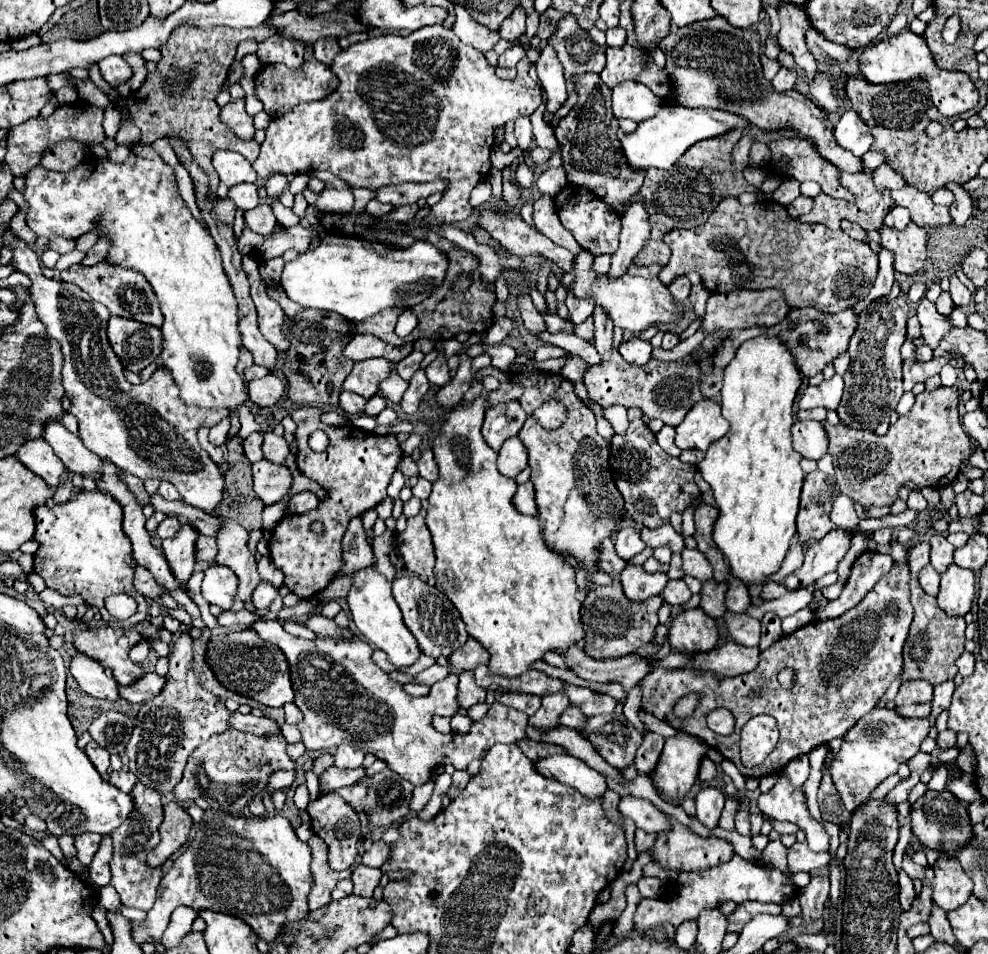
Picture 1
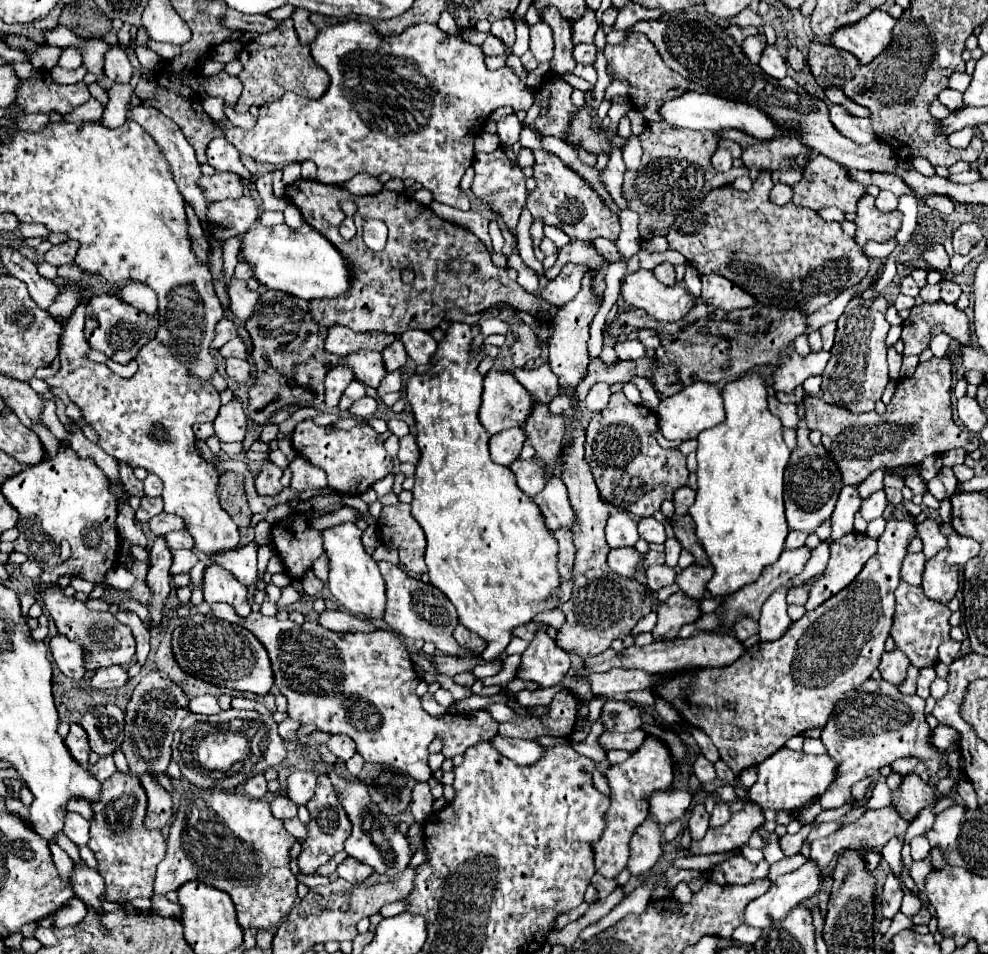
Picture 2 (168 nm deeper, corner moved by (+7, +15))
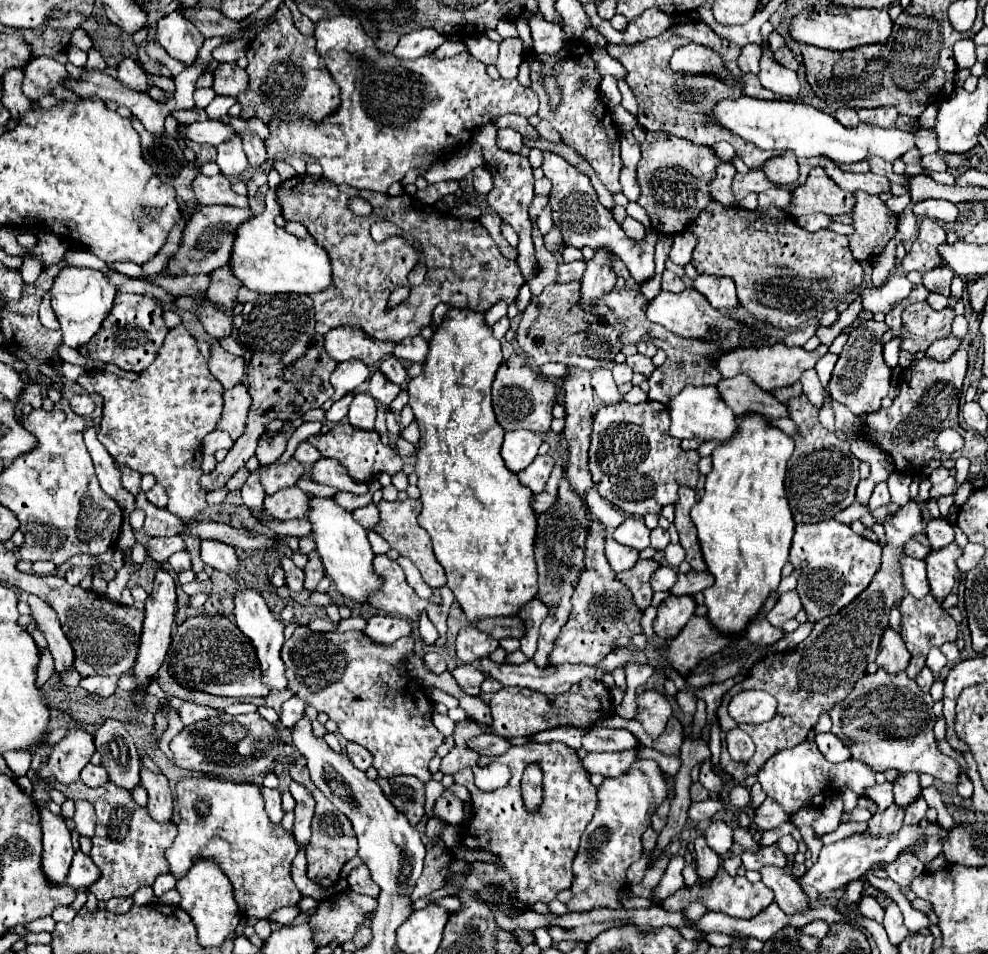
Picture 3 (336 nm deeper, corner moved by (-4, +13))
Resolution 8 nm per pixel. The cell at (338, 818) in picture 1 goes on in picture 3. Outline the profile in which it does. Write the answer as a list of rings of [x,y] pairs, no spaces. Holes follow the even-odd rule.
[[[296,756],[290,764],[290,776],[292,780],[300,782],[316,800],[316,810],[314,810],[314,820],[312,820],[312,840],[310,846],[306,848],[306,860],[308,860],[308,878],[316,884],[320,884],[322,888],[332,888],[338,878],[340,878],[340,870],[342,866],[356,856],[358,852],[358,842],[352,830],[352,824],[348,822],[348,818],[344,818],[344,814],[340,814],[326,798],[324,794],[320,794],[320,790],[316,790],[316,786],[312,786],[310,778],[308,778],[308,768],[302,756]]]

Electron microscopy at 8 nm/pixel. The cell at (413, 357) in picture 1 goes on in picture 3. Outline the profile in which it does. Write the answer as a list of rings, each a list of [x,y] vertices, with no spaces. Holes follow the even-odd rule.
[[[388,356],[388,358],[382,362],[380,370],[382,370],[382,374],[384,374],[390,382],[394,382],[394,384],[404,384],[404,382],[406,382],[406,370],[404,370],[404,366],[402,366],[402,362],[400,362],[398,358]]]

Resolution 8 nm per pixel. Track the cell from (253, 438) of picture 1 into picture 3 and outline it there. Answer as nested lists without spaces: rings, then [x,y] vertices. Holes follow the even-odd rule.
[[[236,384],[232,390],[224,390],[222,398],[224,398],[224,410],[216,428],[226,430],[230,438],[236,440],[244,432],[248,408],[250,408],[248,388],[244,384]]]

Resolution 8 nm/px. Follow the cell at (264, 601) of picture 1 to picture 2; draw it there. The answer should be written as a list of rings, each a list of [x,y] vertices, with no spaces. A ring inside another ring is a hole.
[[[249,542],[233,552],[221,552],[213,556],[213,562],[227,568],[243,586],[253,586],[257,580],[257,544]]]

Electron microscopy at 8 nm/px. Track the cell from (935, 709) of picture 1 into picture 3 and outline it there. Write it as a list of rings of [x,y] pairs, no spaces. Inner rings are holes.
[[[922,668],[920,670],[920,674],[916,676],[916,684],[920,686],[920,690],[924,690],[924,692],[928,692],[930,690],[930,686],[934,684],[934,676],[932,676],[932,672],[930,672],[930,668]]]

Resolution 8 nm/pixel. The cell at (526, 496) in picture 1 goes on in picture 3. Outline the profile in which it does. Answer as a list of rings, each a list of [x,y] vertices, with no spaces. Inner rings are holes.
[[[550,454],[536,456],[536,460],[518,474],[518,480],[522,486],[530,488],[536,494],[538,490],[544,490],[544,482],[548,480],[552,468],[554,468],[554,458]]]

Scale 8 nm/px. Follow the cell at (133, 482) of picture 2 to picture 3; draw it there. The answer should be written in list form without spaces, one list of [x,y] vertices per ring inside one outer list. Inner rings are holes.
[[[118,466],[122,472],[122,486],[130,492],[130,494],[138,494],[140,492],[140,474],[136,474],[134,470],[128,470],[128,466]]]

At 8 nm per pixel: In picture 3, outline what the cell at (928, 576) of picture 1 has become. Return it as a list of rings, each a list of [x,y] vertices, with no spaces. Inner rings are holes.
[[[902,558],[900,566],[902,566],[902,582],[908,594],[912,594],[914,598],[924,598],[926,594],[930,594],[924,560]]]

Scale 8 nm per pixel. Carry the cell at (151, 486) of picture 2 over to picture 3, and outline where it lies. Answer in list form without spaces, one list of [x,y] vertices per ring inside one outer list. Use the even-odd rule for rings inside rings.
[[[156,484],[152,490],[146,492],[146,500],[148,500],[150,504],[154,504],[156,508],[164,508],[164,506],[166,506],[166,492]]]

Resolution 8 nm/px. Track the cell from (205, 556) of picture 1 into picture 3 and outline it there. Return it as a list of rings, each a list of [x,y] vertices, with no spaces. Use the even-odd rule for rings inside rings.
[[[170,536],[170,538],[150,538],[146,542],[146,550],[148,550],[148,558],[152,558],[158,564],[164,564],[170,554],[184,550],[184,542],[180,536]]]

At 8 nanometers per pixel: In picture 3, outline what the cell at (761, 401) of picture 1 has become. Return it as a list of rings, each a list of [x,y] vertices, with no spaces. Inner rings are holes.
[[[746,414],[746,416],[742,418],[740,426],[738,426],[736,436],[734,436],[728,444],[716,448],[716,452],[712,454],[712,464],[714,464],[714,468],[712,468],[712,472],[706,476],[704,496],[702,496],[702,500],[690,510],[690,518],[692,518],[692,522],[694,522],[696,530],[698,530],[698,542],[700,542],[700,548],[702,548],[702,558],[704,558],[704,562],[706,562],[706,570],[714,576],[714,586],[710,586],[710,588],[706,588],[706,590],[702,592],[702,594],[704,594],[704,604],[706,604],[706,608],[708,608],[706,618],[708,618],[708,622],[712,622],[712,626],[714,626],[720,634],[724,634],[724,636],[744,636],[746,626],[750,624],[750,620],[762,610],[762,606],[764,606],[764,602],[768,600],[768,596],[770,596],[772,592],[776,592],[776,588],[778,588],[778,584],[780,584],[780,570],[782,570],[782,566],[788,562],[788,550],[790,550],[790,542],[792,542],[792,534],[794,534],[794,518],[792,518],[792,514],[790,514],[790,506],[788,506],[786,492],[784,492],[786,462],[788,462],[788,458],[792,456],[792,450],[794,450],[794,442],[792,442],[790,436],[786,436],[786,434],[784,434],[782,430],[778,430],[778,428],[772,428],[772,426],[768,424],[768,420],[760,418],[760,414]]]

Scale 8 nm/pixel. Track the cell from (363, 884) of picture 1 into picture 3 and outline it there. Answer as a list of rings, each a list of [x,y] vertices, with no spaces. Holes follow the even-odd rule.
[[[366,866],[354,868],[348,876],[348,884],[356,894],[366,894],[366,896],[372,896],[372,898],[378,898],[378,894],[380,894],[380,888],[372,882],[370,870]]]

